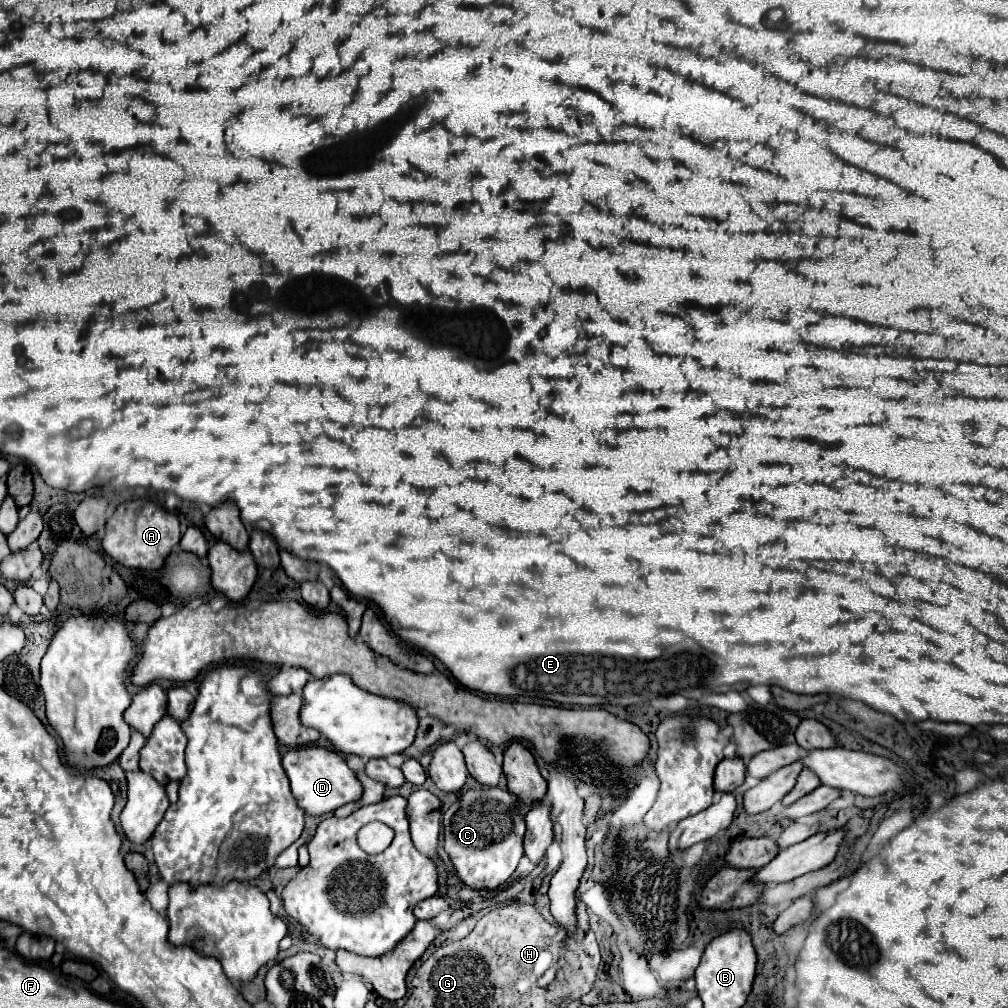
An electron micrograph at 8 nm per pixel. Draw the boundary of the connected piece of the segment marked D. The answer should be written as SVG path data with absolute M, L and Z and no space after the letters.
M316 746L292 748L282 758L282 766L290 780L292 796L296 798L298 808L302 808L310 816L322 816L334 812L336 808L348 802L356 802L362 794L362 786L356 780L356 774L348 768L346 760L332 750L316 748Z

